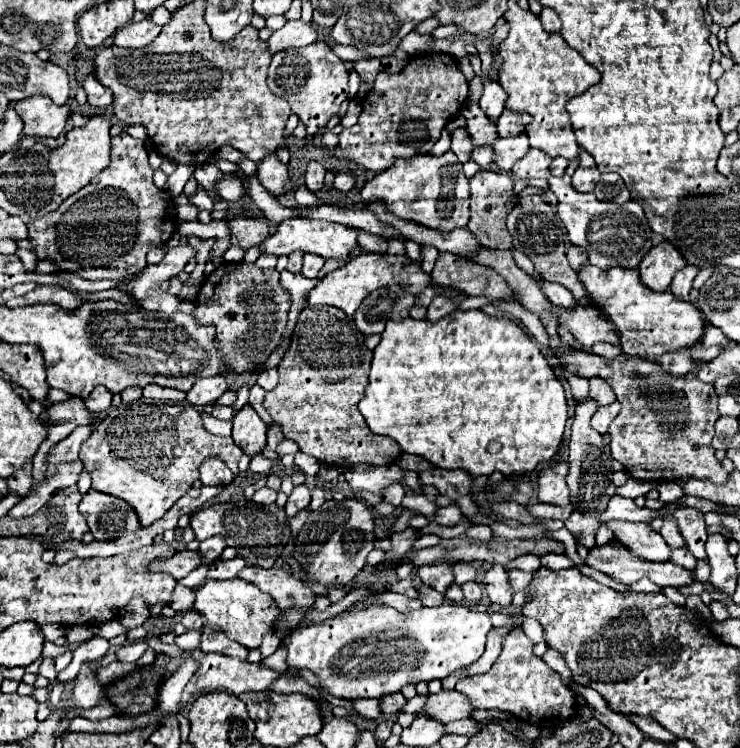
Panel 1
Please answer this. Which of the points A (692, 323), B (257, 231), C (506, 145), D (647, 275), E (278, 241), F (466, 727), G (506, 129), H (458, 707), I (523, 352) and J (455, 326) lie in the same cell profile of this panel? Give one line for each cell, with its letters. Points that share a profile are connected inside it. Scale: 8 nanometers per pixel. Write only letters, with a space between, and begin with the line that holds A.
A
B
C
D
E
F
G
H
I J

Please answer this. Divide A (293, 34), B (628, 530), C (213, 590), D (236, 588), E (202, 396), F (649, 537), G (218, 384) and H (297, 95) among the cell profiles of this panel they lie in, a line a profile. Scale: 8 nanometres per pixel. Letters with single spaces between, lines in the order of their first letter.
A
B F
C D
E G
H

